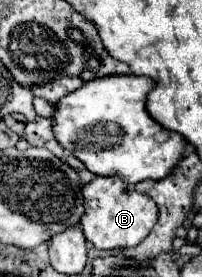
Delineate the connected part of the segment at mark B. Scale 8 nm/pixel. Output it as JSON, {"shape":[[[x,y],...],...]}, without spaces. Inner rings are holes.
{"shape":[[[96,176],[90,184],[82,186],[84,216],[80,218],[86,240],[98,250],[114,250],[140,244],[158,220],[158,208],[150,196],[140,194],[134,186],[112,176]]]}

